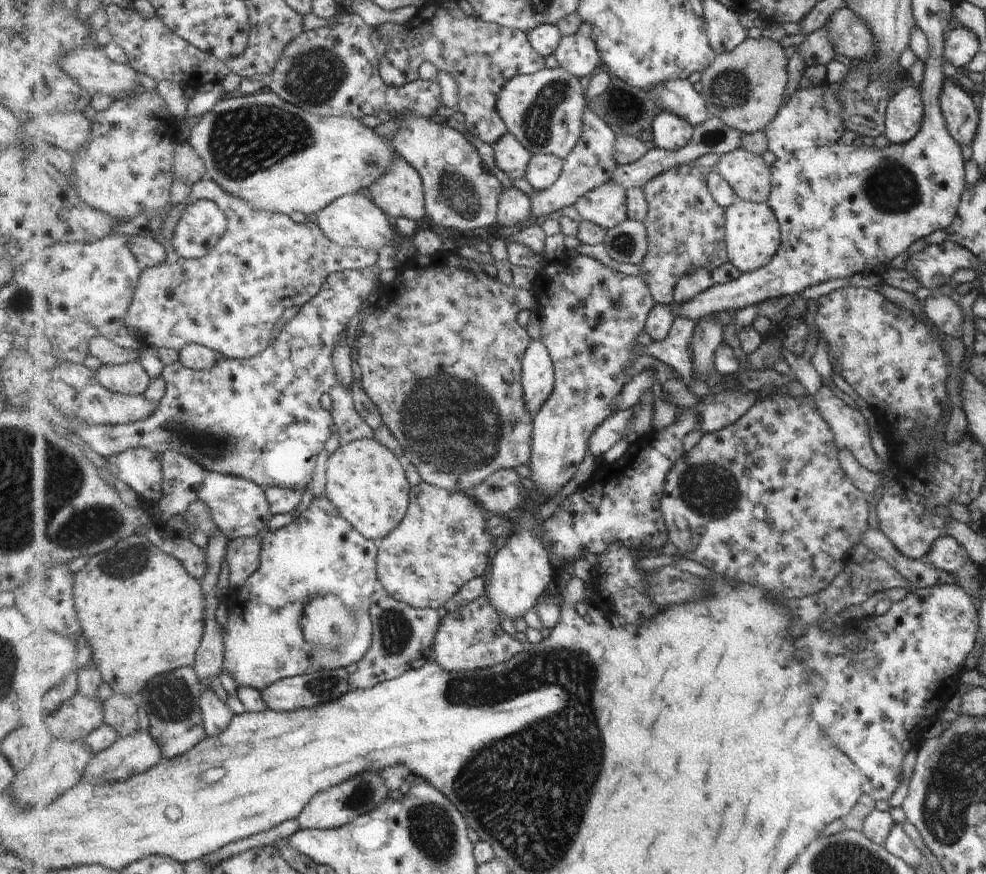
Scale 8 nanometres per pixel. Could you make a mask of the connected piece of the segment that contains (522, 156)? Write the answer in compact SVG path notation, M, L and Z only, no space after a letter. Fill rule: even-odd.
M505 133L492 144L496 164L509 178L526 178L532 153L517 140L514 134Z

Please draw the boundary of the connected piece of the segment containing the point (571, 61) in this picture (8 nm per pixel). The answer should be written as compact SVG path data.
M578 33L562 37L555 56L559 66L584 81L594 74L603 59L592 37Z

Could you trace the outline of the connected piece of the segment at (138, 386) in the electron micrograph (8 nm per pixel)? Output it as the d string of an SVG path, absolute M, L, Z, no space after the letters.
M139 361L122 365L103 364L96 374L110 391L124 395L142 395L152 383Z

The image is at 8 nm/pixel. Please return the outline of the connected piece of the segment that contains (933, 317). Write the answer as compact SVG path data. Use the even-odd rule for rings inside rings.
M932 294L921 302L921 310L941 335L961 340L963 316L959 306L949 297Z

